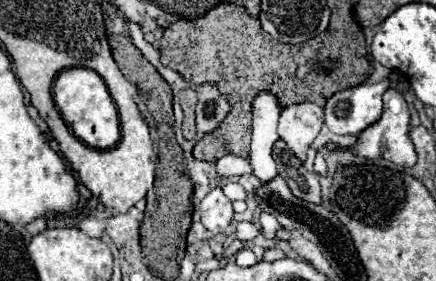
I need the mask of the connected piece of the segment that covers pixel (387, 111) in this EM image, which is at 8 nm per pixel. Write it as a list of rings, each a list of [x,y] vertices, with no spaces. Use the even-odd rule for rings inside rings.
[[[388,89],[384,93],[384,111],[382,111],[382,117],[380,121],[376,121],[376,125],[370,125],[368,129],[364,129],[364,133],[358,133],[356,137],[356,143],[354,147],[350,147],[352,153],[360,155],[360,157],[366,157],[366,159],[388,159],[400,167],[414,167],[416,165],[416,149],[414,149],[414,143],[408,135],[408,129],[410,129],[410,109],[408,109],[408,103],[406,99],[394,91],[394,89]]]

